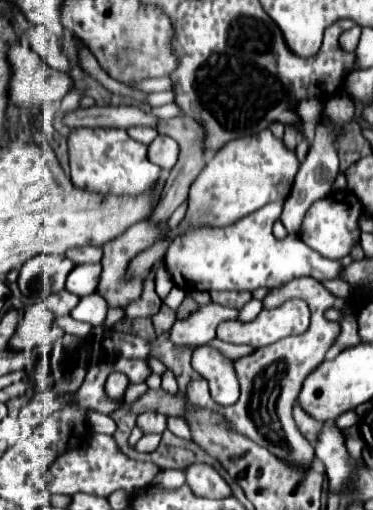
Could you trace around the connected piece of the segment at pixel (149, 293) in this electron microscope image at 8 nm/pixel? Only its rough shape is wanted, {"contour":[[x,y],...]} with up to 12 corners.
{"contour":[[155,270],[143,278],[143,292],[133,300],[127,318],[155,316],[161,298],[155,292]]}

